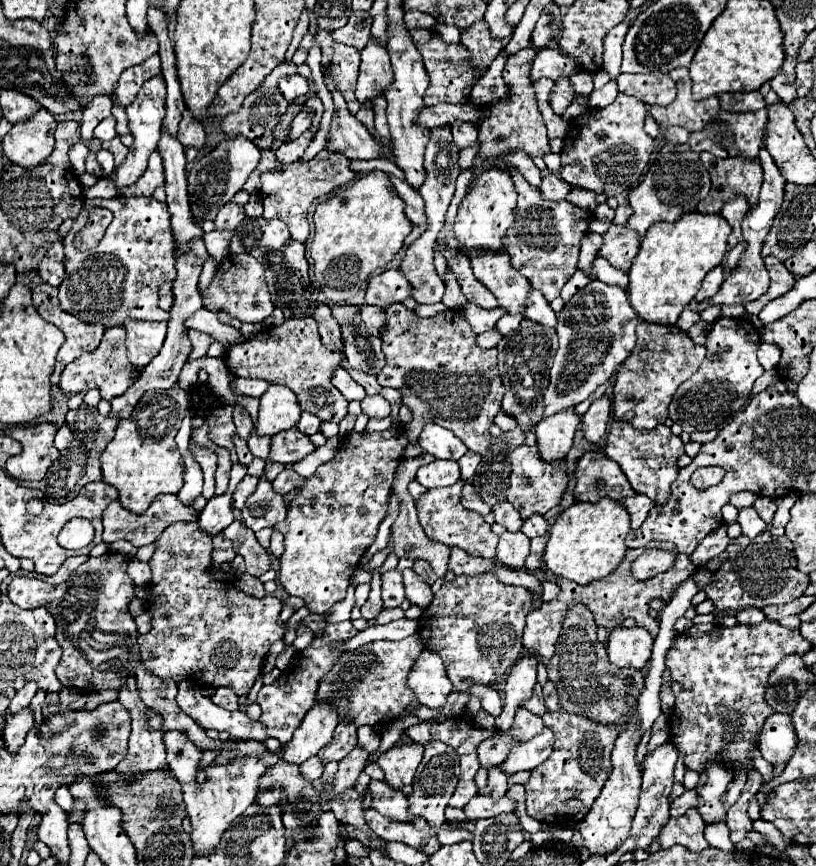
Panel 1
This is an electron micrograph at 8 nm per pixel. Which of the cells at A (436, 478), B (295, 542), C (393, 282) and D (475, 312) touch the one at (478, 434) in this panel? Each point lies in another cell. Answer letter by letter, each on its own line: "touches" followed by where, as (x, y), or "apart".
A: apart
B: touches (405, 435)
C: touches (392, 303)
D: touches (467, 322)

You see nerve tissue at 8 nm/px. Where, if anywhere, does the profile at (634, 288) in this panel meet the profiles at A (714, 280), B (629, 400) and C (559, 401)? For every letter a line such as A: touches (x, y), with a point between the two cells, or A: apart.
A: touches (704, 278)
B: touches (656, 323)
C: touches (631, 304)

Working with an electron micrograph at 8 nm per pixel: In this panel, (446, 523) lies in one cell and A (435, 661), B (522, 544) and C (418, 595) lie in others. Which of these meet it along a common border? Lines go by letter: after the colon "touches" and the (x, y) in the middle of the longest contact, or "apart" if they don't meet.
A: apart
B: touches (496, 547)
C: apart

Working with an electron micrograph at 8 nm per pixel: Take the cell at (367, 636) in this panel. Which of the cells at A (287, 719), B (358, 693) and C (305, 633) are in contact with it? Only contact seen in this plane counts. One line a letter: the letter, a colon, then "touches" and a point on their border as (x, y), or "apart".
A: touches (346, 639)
B: touches (380, 639)
C: apart

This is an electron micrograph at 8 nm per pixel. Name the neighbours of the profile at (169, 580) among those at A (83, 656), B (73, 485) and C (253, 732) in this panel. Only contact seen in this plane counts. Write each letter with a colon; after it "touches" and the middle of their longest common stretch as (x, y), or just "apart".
A: touches (139, 648)
B: apart
C: touches (193, 681)

